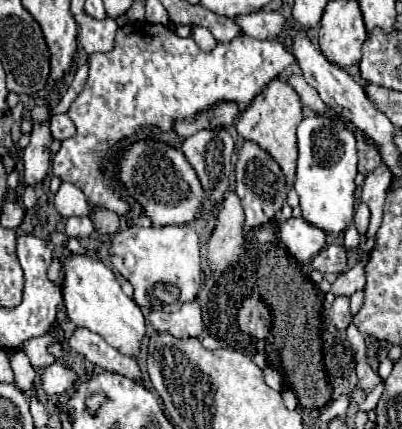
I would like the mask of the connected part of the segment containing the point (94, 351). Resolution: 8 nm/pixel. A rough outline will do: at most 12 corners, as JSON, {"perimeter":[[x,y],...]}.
{"perimeter":[[76,329],[70,347],[104,371],[142,383],[136,359],[100,335]]}

